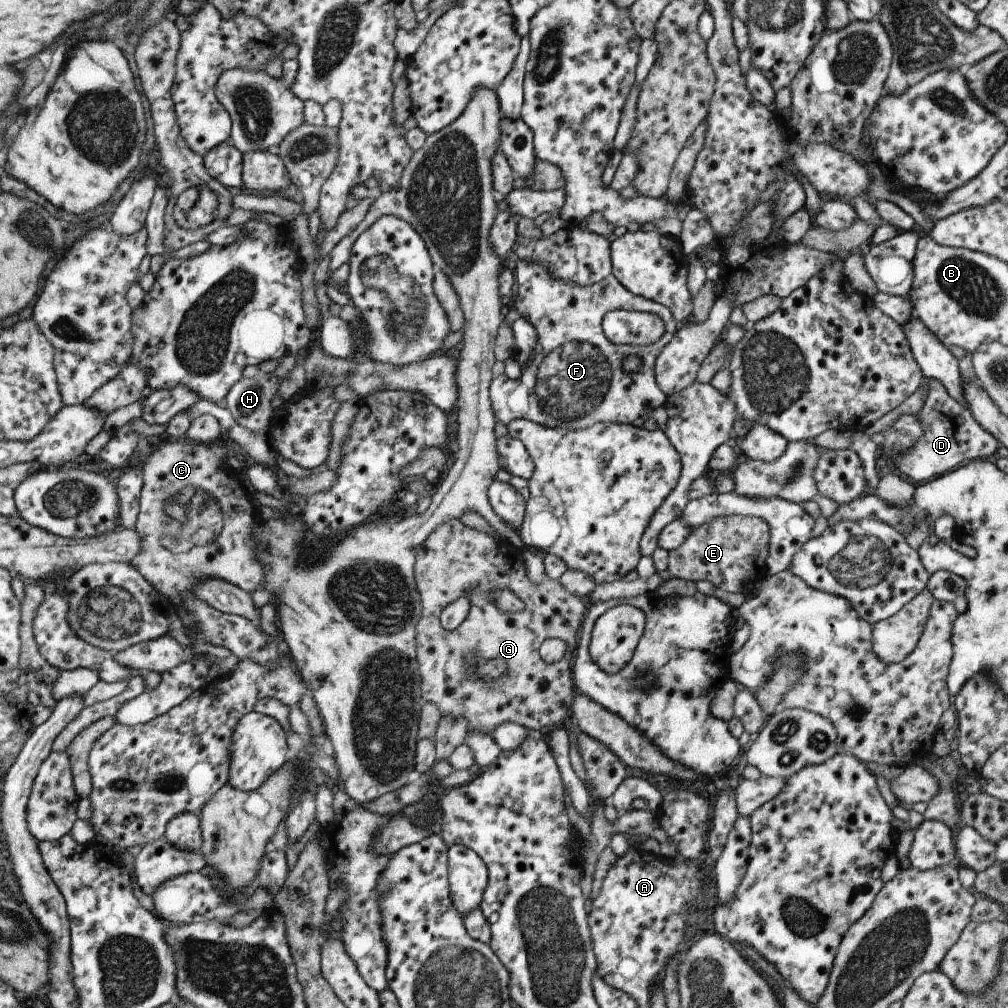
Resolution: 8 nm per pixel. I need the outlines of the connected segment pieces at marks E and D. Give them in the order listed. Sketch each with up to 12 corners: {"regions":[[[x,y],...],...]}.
{"regions":[[[729,515],[667,551],[674,579],[750,595],[769,526]],[[922,378],[923,434],[893,456],[913,482],[930,481],[999,443],[939,380]]]}

